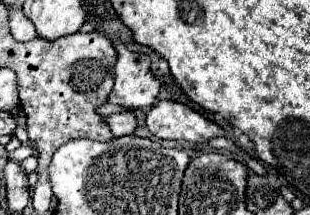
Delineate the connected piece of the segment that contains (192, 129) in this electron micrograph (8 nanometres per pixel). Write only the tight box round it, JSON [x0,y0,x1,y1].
[146,100,222,144]

